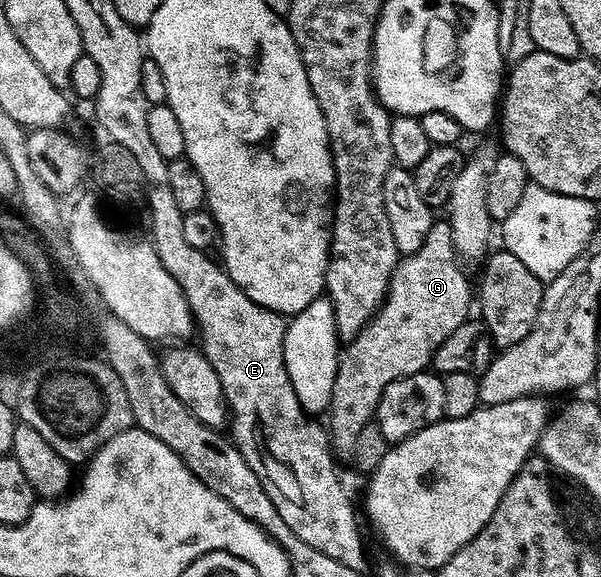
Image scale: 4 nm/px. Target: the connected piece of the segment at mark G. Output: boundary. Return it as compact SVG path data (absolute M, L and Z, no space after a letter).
M434 220L431 231L427 231L427 239L419 251L402 256L389 280L389 289L385 292L385 301L377 313L355 335L353 341L348 342L340 350L338 357L338 371L335 375L334 391L331 394L330 405L327 410L327 432L331 448L338 458L356 454L359 434L363 427L367 427L377 416L377 404L395 379L403 379L407 375L424 373L430 368L435 351L459 323L470 320L469 313L469 281L465 278L462 262L457 256L451 227L448 220Z

